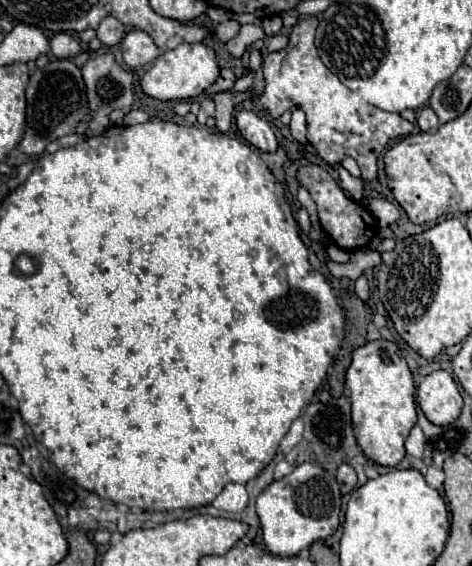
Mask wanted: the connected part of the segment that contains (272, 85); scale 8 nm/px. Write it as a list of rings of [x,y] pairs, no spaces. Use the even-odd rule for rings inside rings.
[[[302,17],[298,21],[298,25],[290,33],[290,43],[286,45],[284,57],[280,59],[280,55],[282,55],[282,51],[280,51],[280,53],[270,53],[272,57],[266,57],[262,61],[264,79],[268,81],[268,91],[264,87],[264,91],[258,95],[258,99],[254,103],[260,105],[262,109],[266,109],[274,119],[280,119],[280,115],[284,111],[288,111],[288,107],[302,105],[302,109],[306,113],[306,121],[308,121],[308,135],[306,137],[312,143],[312,147],[316,149],[316,153],[332,167],[340,165],[344,157],[352,157],[358,163],[360,171],[362,171],[362,179],[364,181],[374,181],[378,177],[378,155],[380,155],[380,151],[390,141],[410,135],[414,131],[414,125],[410,121],[402,119],[398,113],[388,113],[388,111],[382,111],[382,109],[378,109],[374,105],[364,103],[362,97],[356,91],[350,91],[348,87],[342,85],[340,79],[334,73],[330,73],[326,69],[326,65],[318,57],[318,51],[314,47],[316,27],[318,27],[318,19],[316,17]]]

